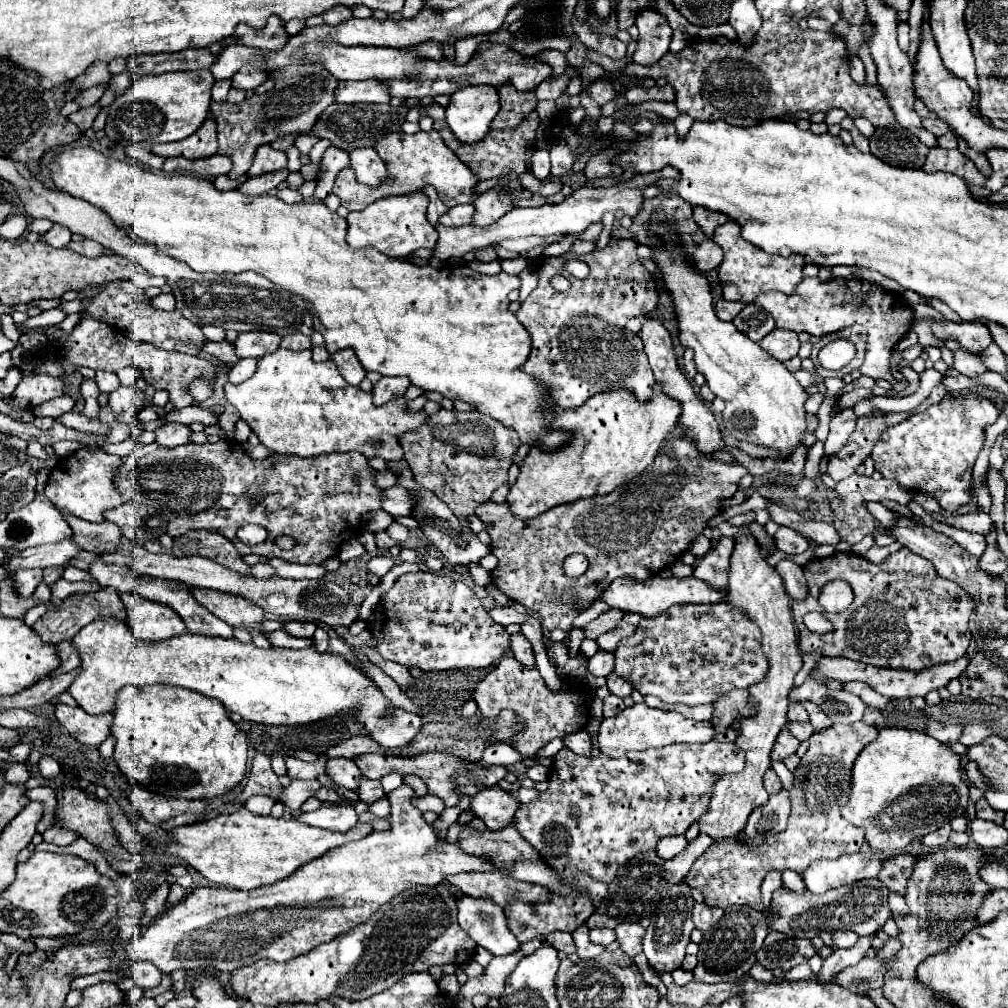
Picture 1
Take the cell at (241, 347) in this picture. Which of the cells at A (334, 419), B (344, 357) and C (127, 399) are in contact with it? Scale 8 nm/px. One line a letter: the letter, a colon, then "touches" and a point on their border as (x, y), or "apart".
A: touches (268, 353)
B: apart
C: apart

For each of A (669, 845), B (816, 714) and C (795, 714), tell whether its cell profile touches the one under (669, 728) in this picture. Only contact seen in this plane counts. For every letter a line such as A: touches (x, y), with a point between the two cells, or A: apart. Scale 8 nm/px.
A: apart
B: apart
C: apart

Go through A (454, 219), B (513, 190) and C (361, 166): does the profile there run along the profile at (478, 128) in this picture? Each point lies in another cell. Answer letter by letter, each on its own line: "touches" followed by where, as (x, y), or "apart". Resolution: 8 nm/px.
A: apart
B: apart
C: apart

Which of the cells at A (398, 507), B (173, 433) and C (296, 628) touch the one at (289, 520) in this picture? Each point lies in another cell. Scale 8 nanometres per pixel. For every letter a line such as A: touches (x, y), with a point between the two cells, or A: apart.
A: touches (381, 499)
B: touches (171, 447)
C: apart

